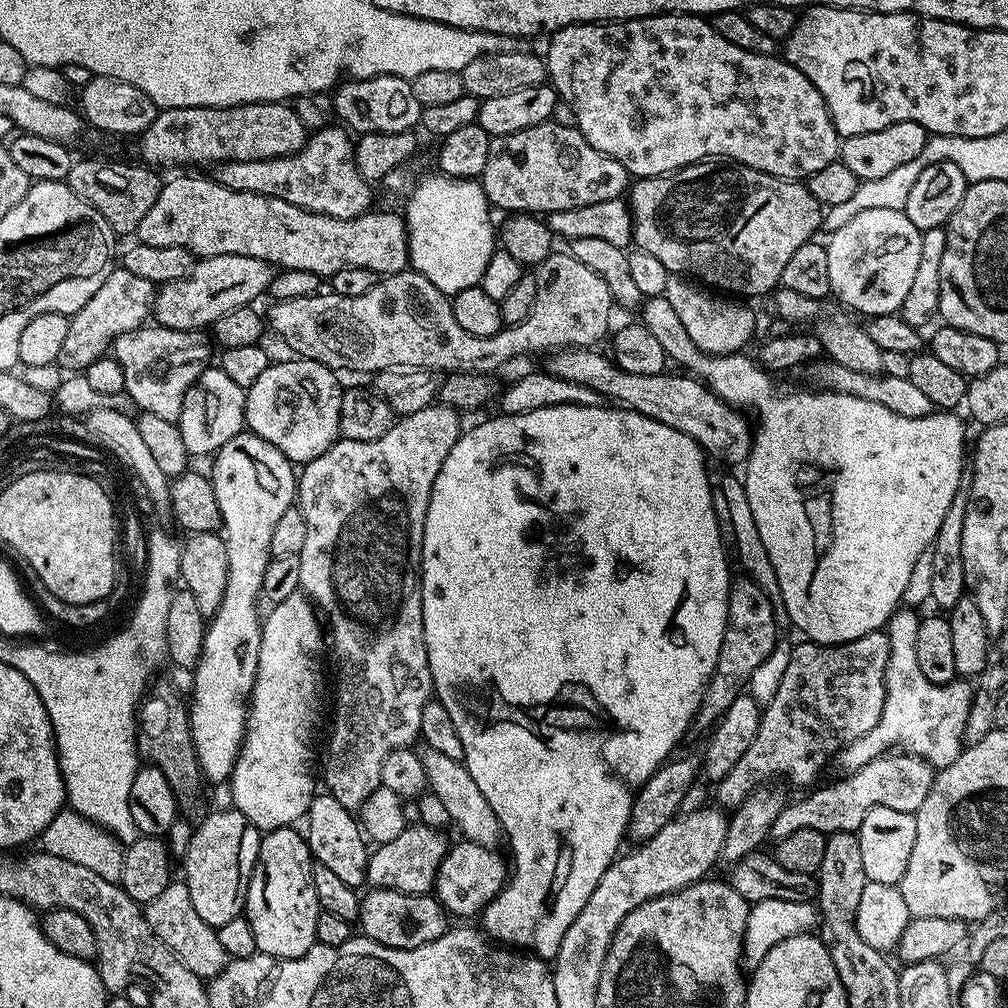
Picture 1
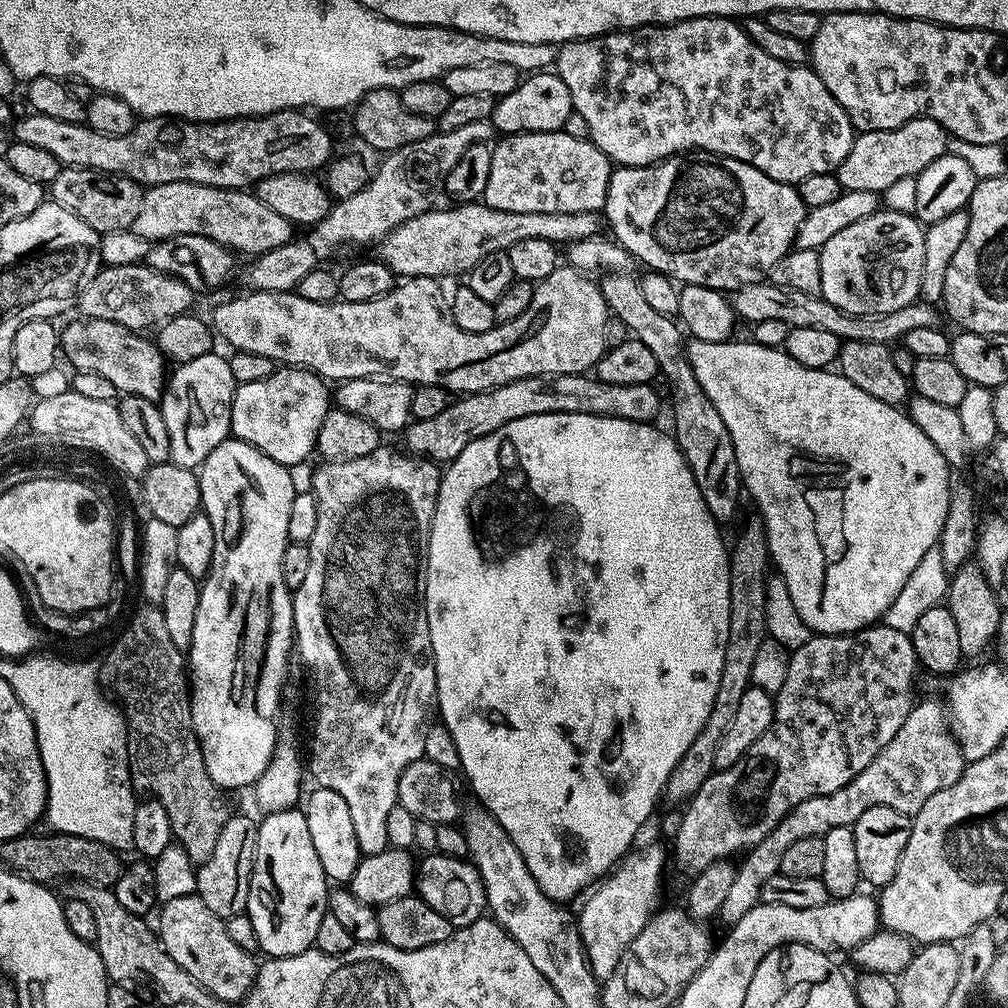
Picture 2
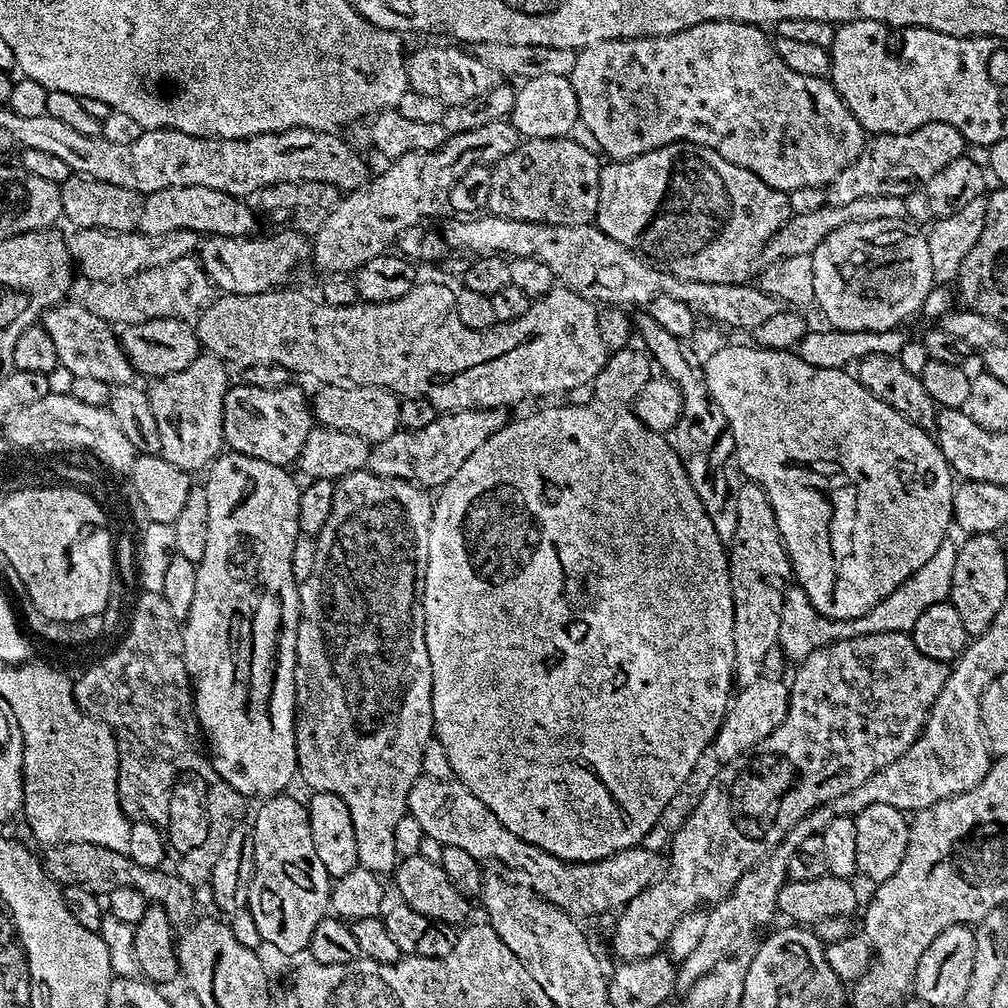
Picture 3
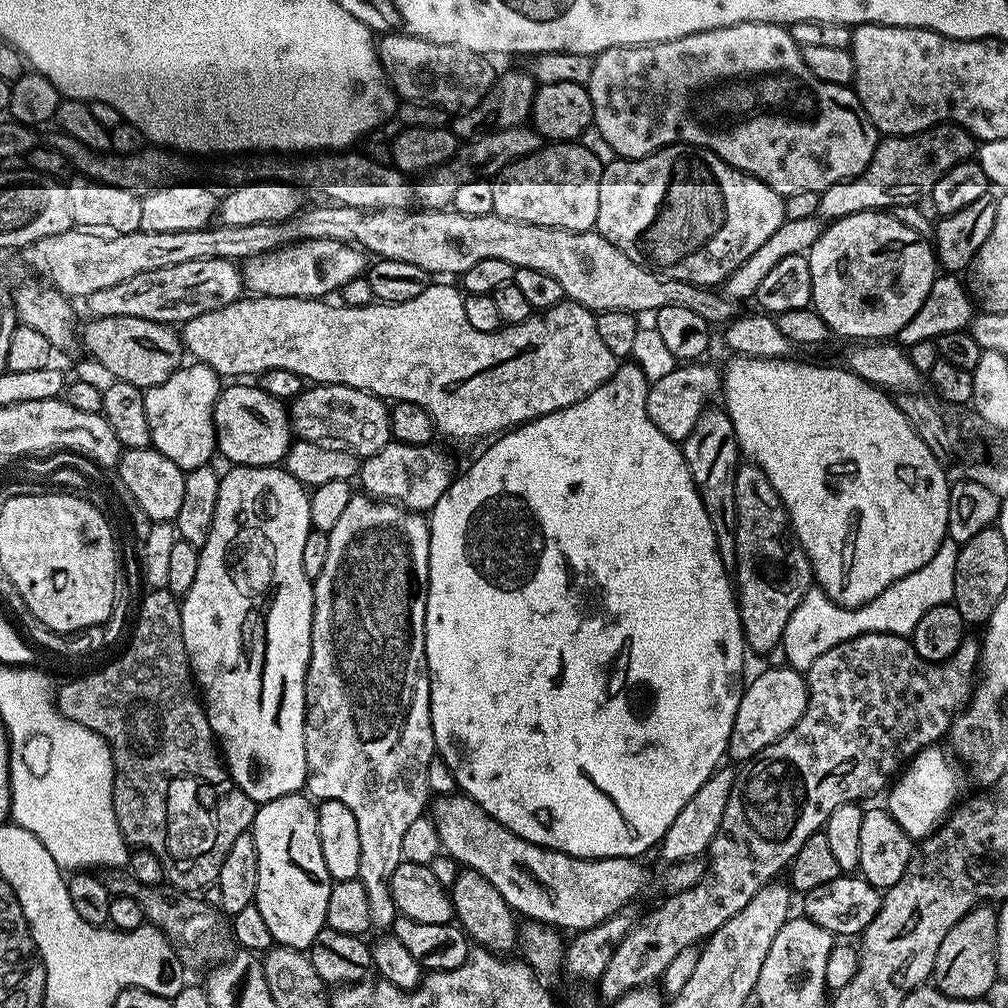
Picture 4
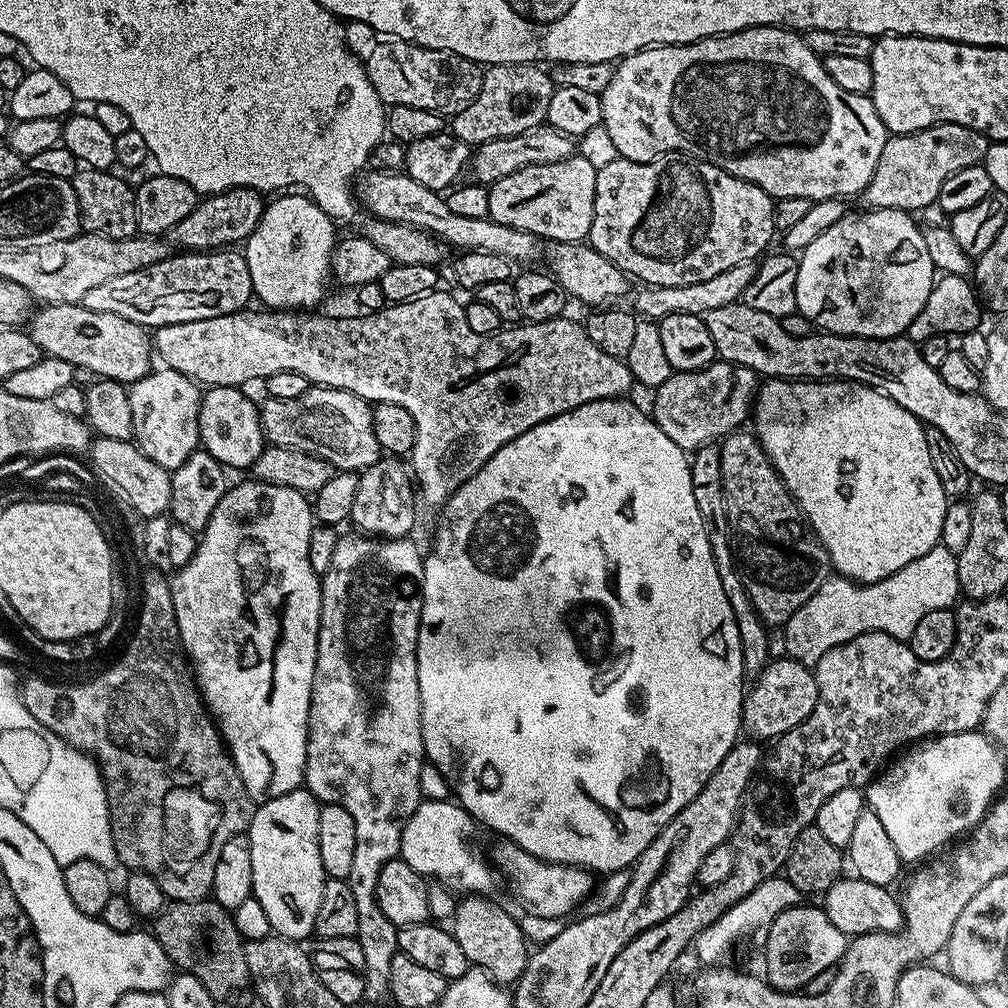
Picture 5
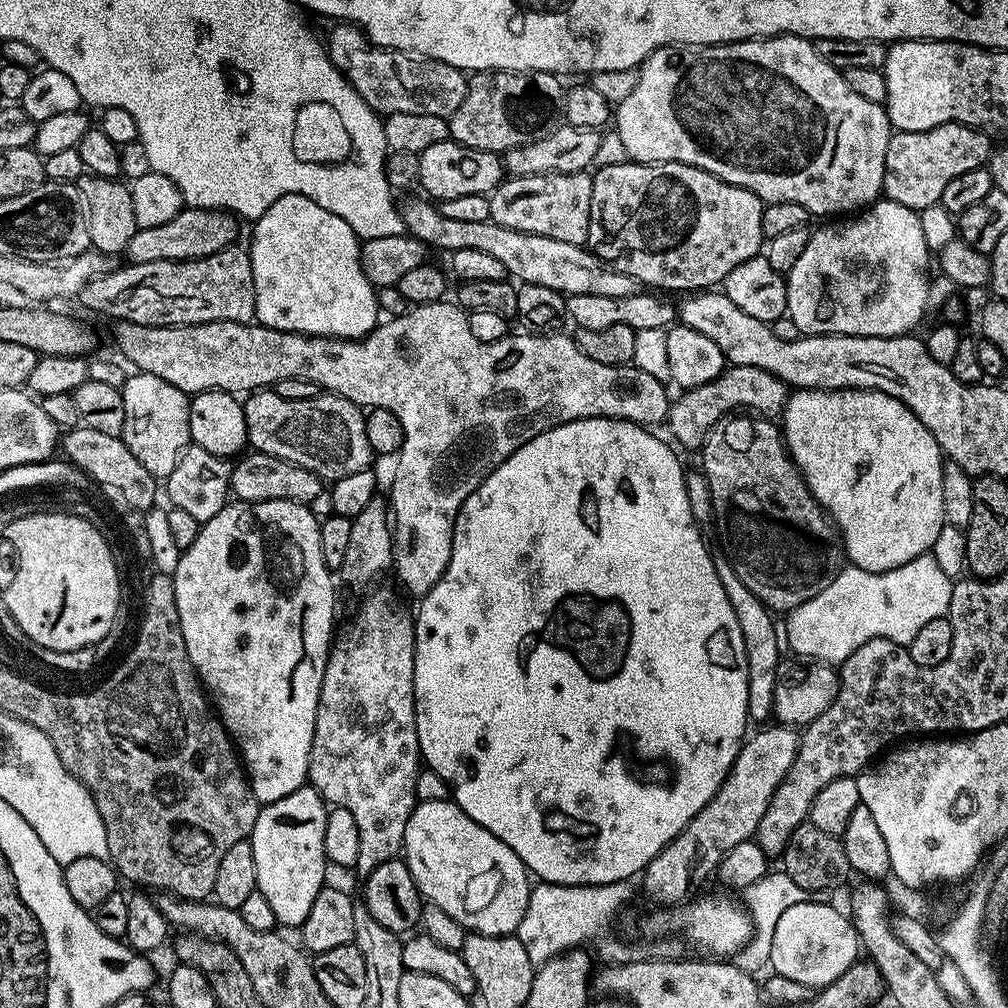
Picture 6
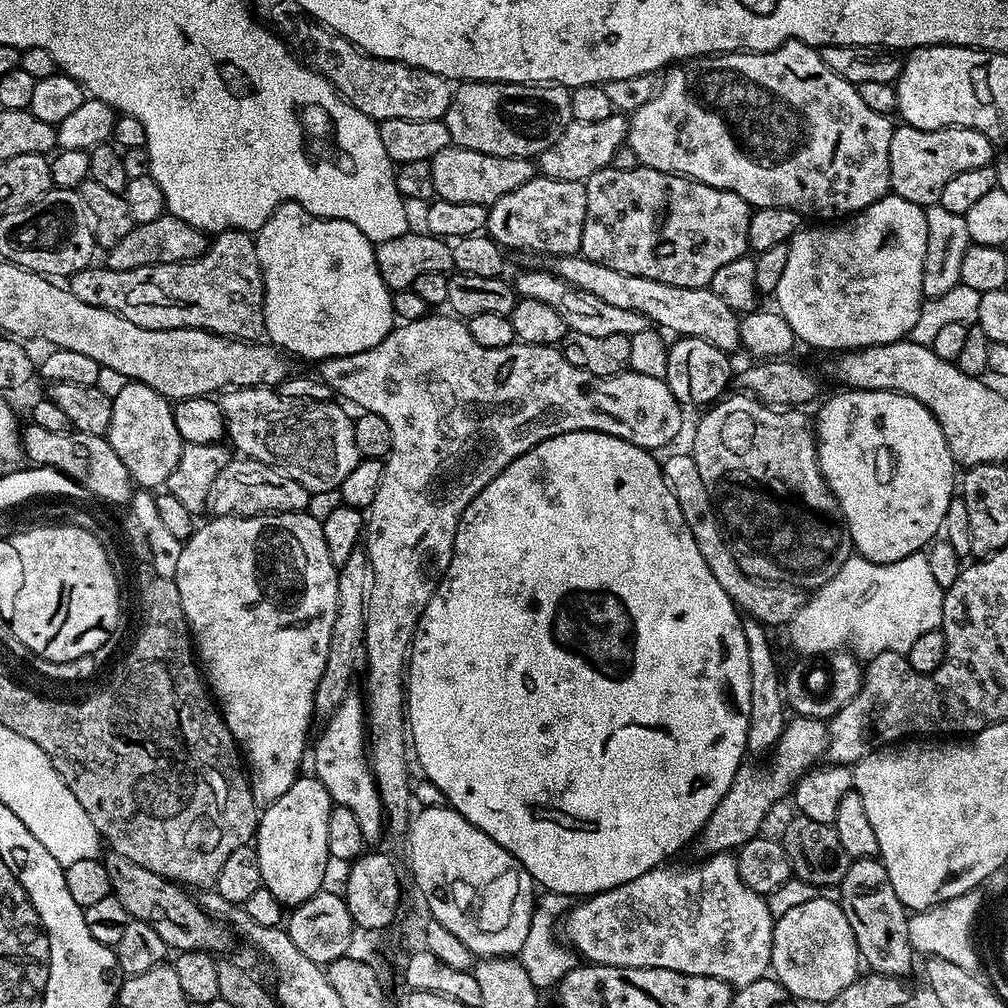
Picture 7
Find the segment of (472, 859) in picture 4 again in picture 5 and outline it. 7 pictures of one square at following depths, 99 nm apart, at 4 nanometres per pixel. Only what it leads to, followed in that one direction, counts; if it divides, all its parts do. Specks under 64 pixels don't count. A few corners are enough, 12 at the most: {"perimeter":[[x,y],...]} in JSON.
{"perimeter":[[503,838],[495,871],[544,920],[571,917],[593,873]]}

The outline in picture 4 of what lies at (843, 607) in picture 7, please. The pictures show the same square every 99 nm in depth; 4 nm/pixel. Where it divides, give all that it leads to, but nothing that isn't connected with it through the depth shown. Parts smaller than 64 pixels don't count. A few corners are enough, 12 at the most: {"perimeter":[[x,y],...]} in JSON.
{"perimeter":[[961,545],[926,570],[863,618],[829,614],[797,591],[783,655],[799,670],[845,644],[915,637],[952,603]]}

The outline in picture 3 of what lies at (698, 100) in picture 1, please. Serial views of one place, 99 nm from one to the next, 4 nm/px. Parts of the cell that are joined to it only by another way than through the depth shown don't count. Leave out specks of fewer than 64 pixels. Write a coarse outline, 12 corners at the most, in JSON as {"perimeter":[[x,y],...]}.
{"perimeter":[[759,27],[575,49],[613,161],[705,144],[795,190],[864,125]]}

